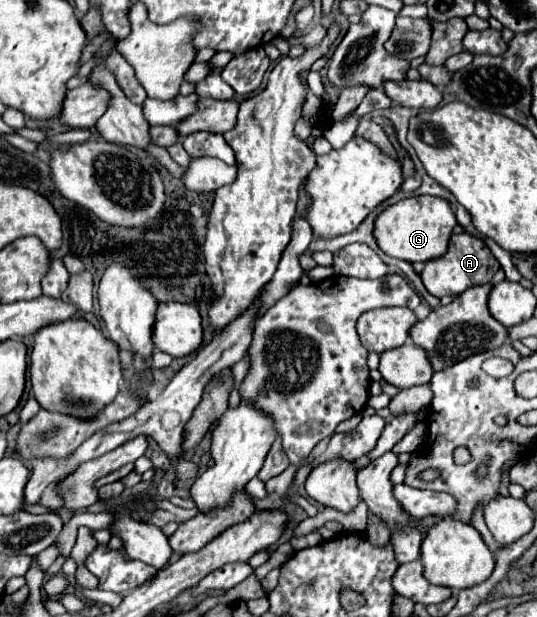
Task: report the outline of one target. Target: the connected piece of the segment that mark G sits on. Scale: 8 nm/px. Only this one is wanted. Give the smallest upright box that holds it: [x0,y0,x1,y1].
[375,195,457,263]

